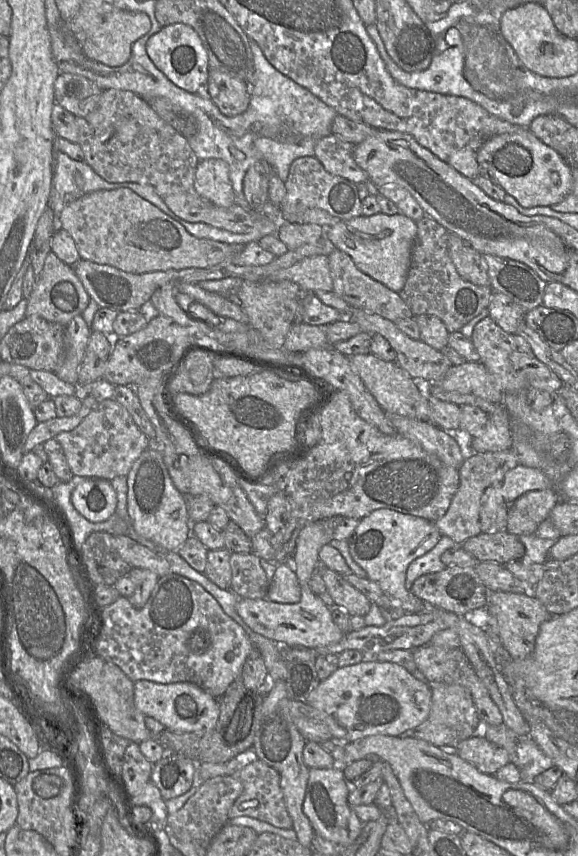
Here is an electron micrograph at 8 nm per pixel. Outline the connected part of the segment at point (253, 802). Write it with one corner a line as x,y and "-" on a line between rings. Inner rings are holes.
256,759
243,766
235,775
226,776
235,776
243,784
242,794
235,800
235,802
229,810
229,819
233,819
235,817
240,816
248,816
269,823
277,828
291,829
293,827
293,821
286,809
283,791
280,786
280,775
275,769
268,766
263,761

